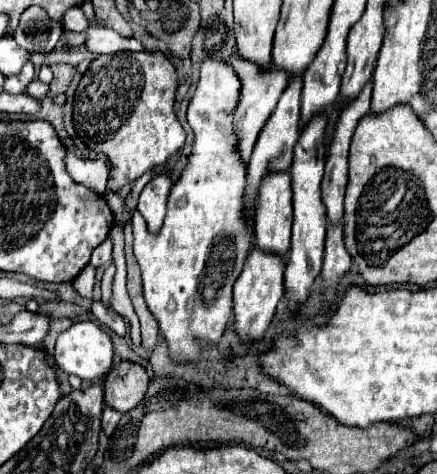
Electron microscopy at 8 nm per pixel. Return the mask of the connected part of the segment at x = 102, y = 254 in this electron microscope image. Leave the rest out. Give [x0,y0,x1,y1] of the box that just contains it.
[91,236,113,268]

